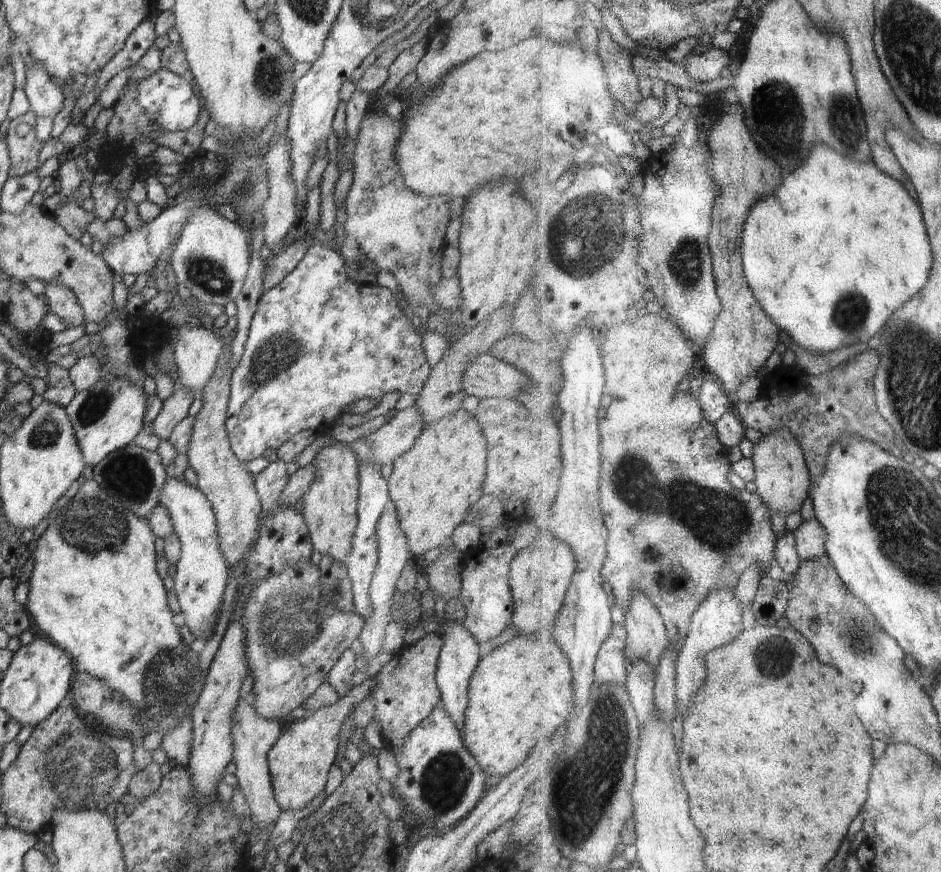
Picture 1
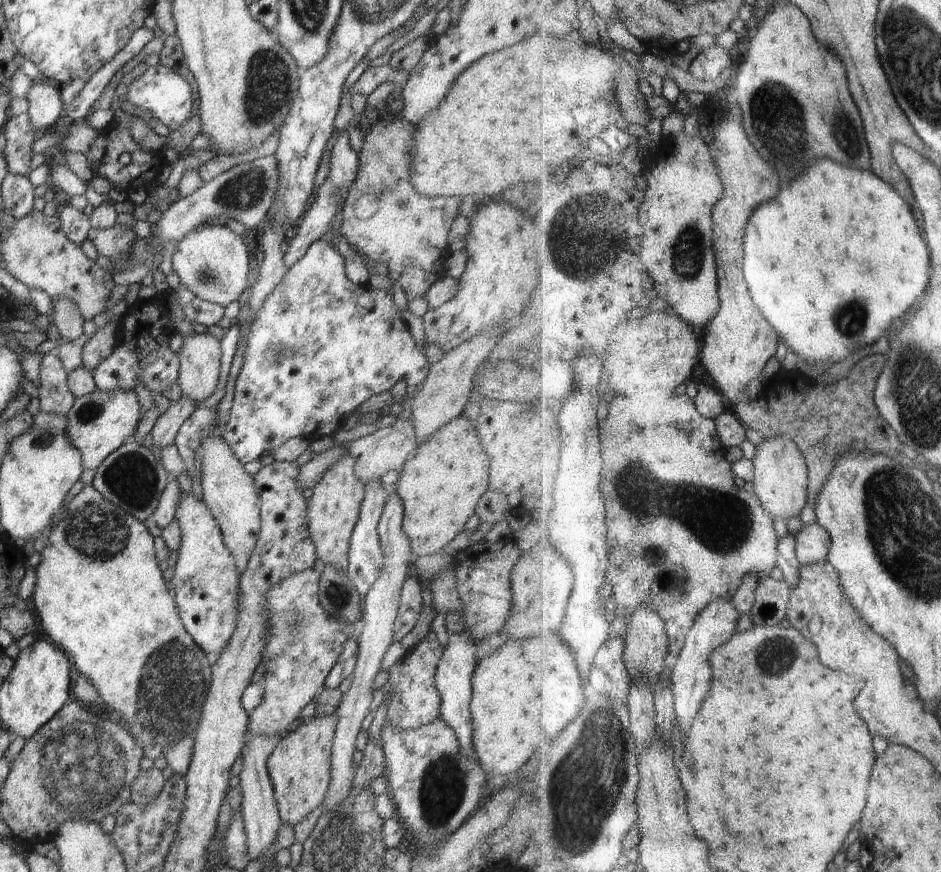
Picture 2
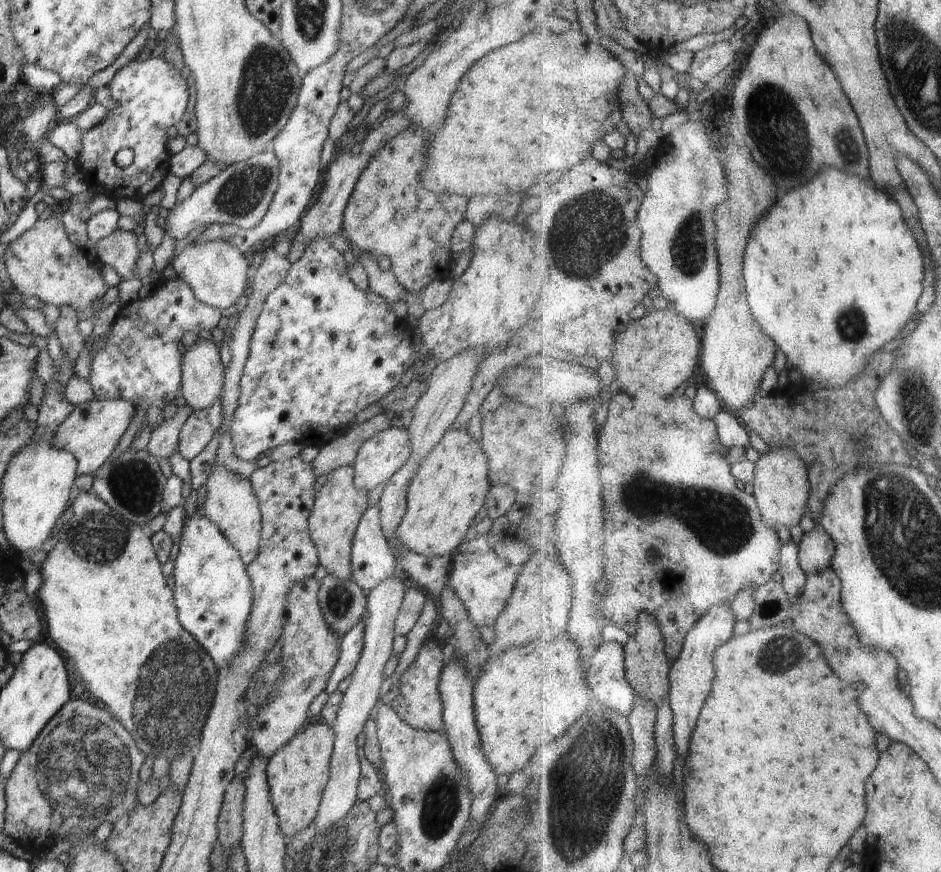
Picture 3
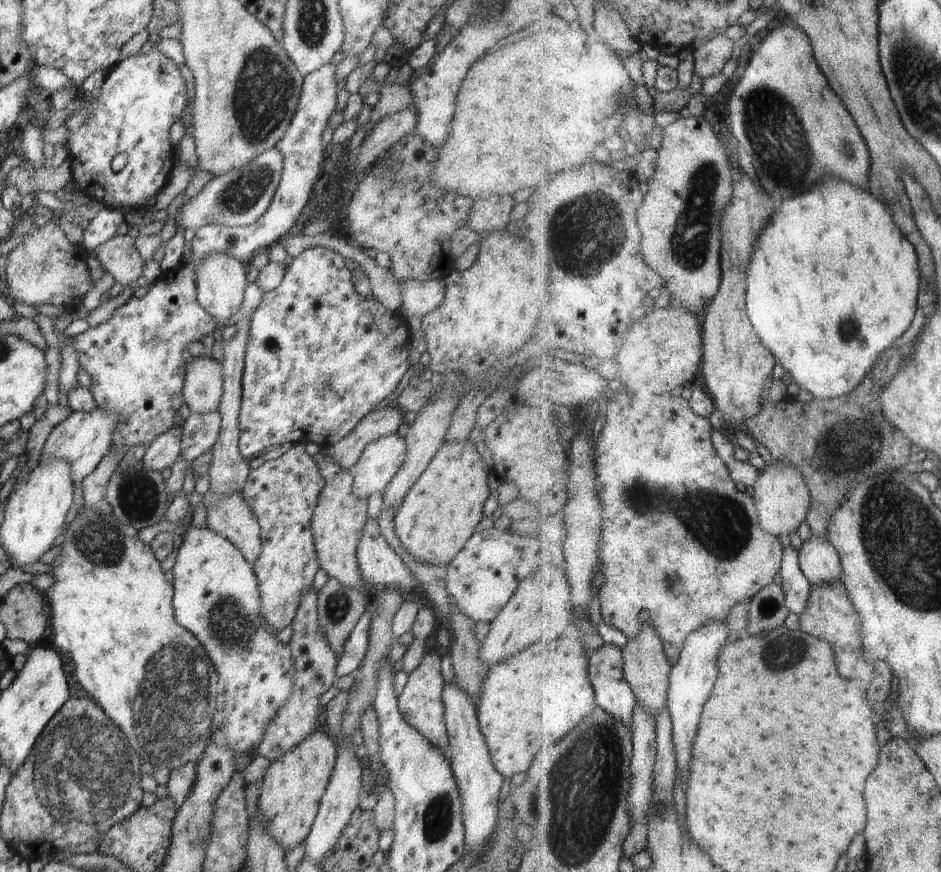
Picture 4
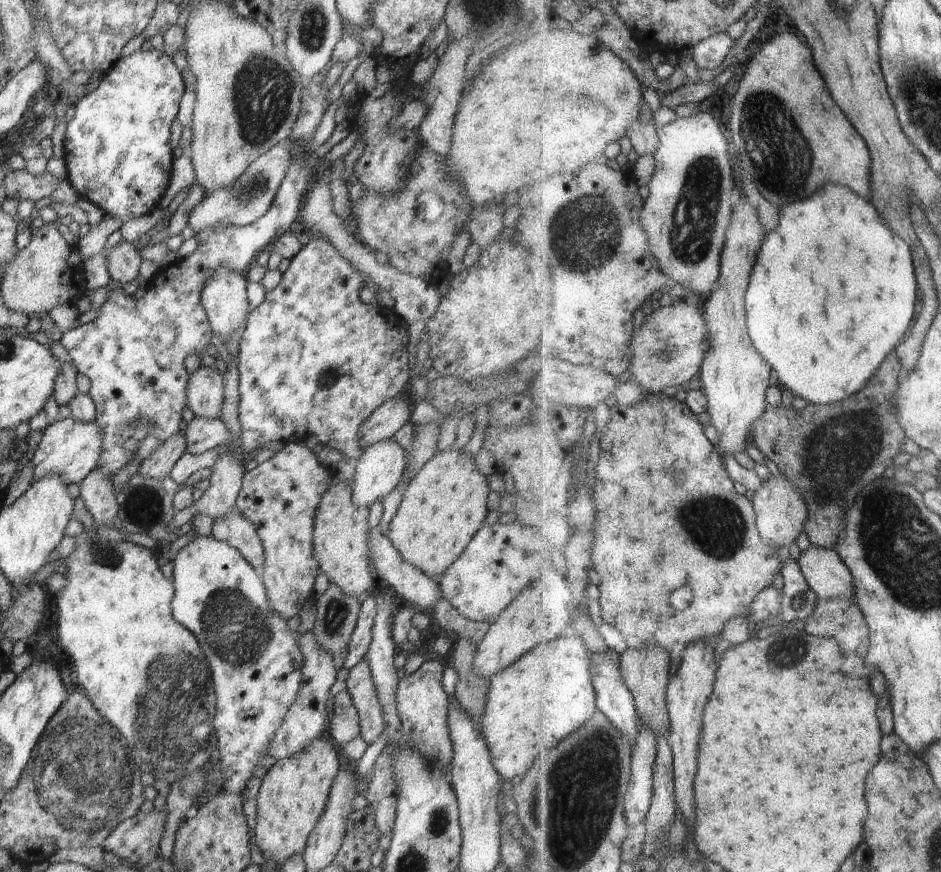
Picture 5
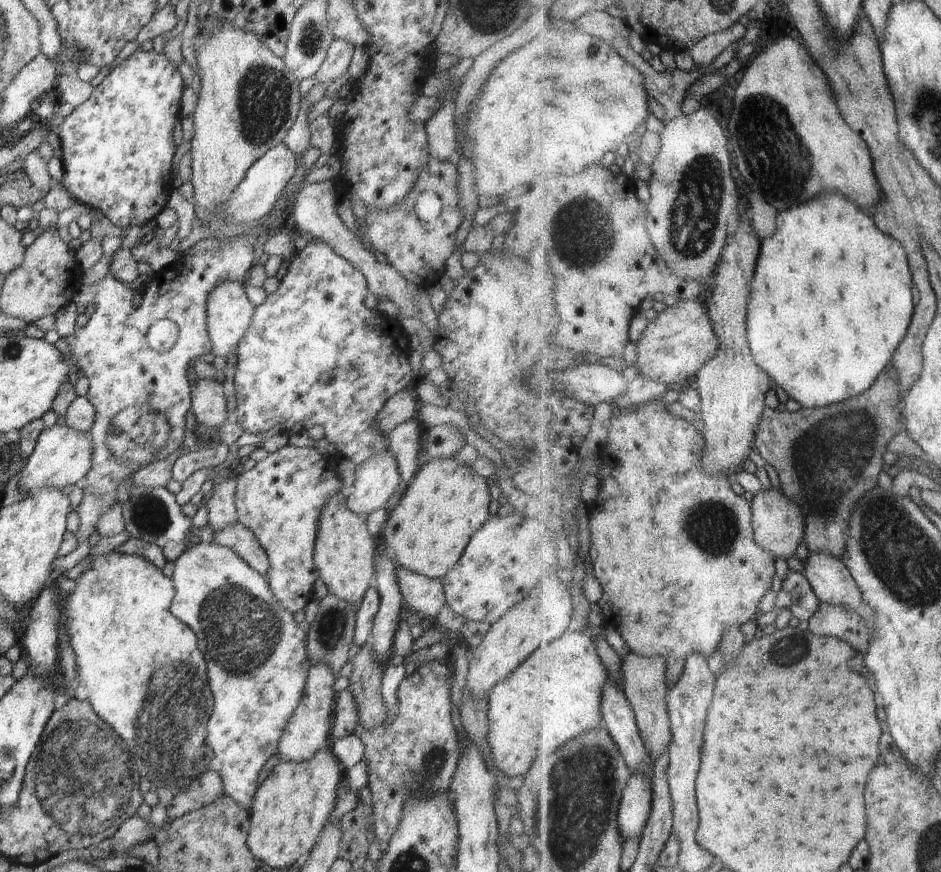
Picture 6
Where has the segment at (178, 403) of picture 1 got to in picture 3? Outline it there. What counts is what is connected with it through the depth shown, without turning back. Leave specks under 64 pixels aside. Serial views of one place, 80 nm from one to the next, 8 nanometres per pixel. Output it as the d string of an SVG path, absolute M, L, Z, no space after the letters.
M190 405L178 407L174 416L164 419L152 432L150 441L145 448L157 460L170 458L174 450L177 450L179 434L186 419L192 414Z

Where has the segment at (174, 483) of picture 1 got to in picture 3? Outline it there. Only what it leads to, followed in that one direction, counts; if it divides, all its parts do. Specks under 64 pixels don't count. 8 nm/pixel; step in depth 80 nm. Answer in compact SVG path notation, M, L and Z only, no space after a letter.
M197 510L183 526L180 547L175 560L173 595L179 623L204 647L216 667L229 663L243 647L243 632L252 604L252 587L246 565L239 552L228 542L220 529Z

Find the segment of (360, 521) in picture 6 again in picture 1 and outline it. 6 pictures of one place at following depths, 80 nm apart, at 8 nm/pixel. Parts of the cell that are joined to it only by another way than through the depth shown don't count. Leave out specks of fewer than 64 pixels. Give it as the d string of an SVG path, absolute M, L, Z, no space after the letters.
M334 442L318 450L313 464L316 476L302 500L304 502L302 515L309 540L313 549L320 554L334 558L336 562L345 563L357 528L358 488L360 488L357 458L346 443Z

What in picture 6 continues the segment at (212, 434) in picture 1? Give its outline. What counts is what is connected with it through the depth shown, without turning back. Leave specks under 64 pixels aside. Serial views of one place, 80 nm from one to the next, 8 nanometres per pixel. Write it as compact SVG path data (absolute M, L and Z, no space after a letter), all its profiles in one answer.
M236 520L232 524L225 526L224 529L214 532L213 540L220 546L232 549L252 570L258 571L263 577L269 569L269 558L265 550L260 546L256 537L249 528L246 528L240 521Z

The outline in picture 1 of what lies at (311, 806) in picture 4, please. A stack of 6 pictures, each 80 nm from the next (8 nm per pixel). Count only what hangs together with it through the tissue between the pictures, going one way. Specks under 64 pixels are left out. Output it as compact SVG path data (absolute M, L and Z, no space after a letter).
M367 677L334 705L308 712L307 717L292 722L290 728L286 728L276 744L270 748L267 754L268 769L274 797L281 812L301 810L325 790L331 766L337 762L338 734L342 730L342 724L350 714L352 706L362 704L365 698L370 697L376 684L378 678Z

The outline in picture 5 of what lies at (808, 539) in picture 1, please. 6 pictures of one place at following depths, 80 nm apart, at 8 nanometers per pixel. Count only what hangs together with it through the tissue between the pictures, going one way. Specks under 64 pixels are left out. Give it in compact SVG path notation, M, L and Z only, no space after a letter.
M812 544L799 563L810 586L820 597L850 597L855 600L855 578L836 550Z

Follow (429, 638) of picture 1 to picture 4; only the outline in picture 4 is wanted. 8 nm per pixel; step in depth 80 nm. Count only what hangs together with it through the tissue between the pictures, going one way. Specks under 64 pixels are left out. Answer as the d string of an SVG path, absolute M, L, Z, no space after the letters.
M438 650L426 651L422 657L422 662L416 670L408 673L408 680L402 693L397 697L397 707L403 716L403 719L415 728L429 743L435 744L442 749L447 758L450 756L449 740L444 720L444 705L441 697L443 684L440 670L440 662L442 653Z

